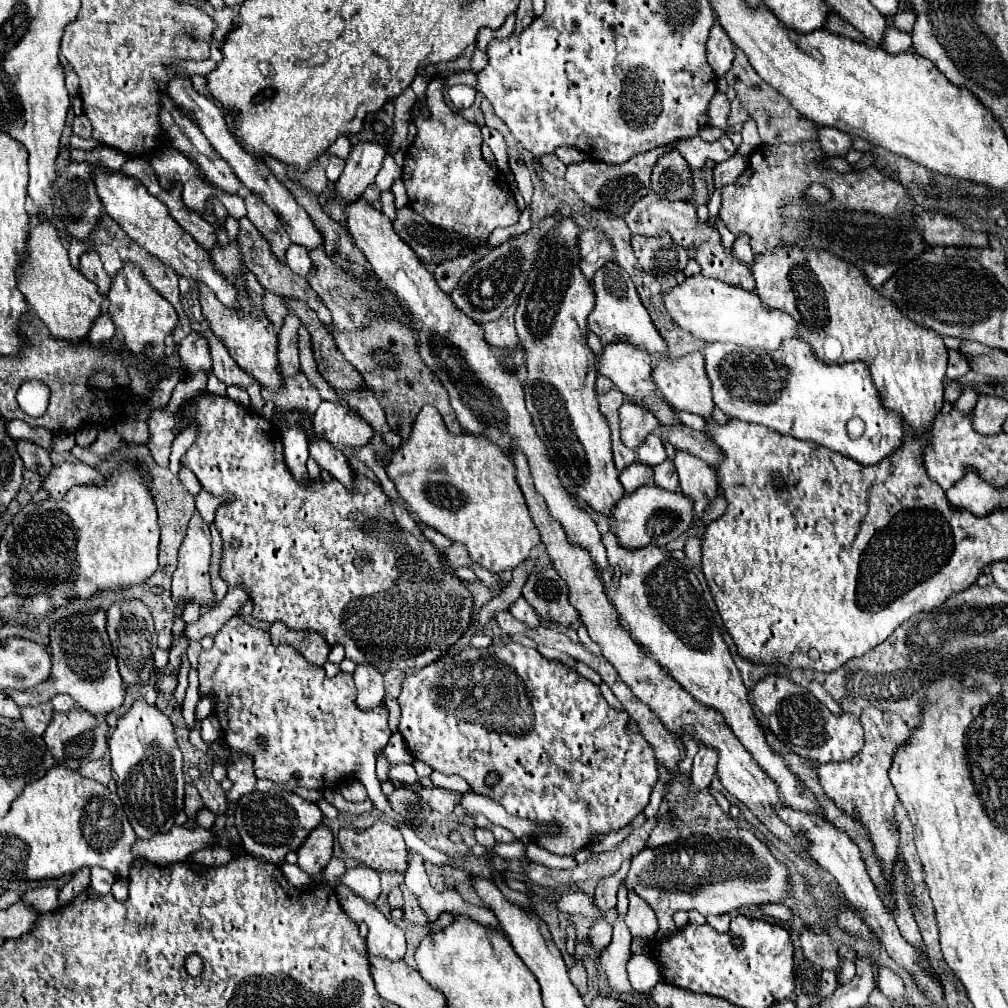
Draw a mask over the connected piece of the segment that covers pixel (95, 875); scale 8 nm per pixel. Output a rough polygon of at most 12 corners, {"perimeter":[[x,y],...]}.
{"perimeter":[[101,867],[91,869],[91,889],[109,893],[115,877]]}

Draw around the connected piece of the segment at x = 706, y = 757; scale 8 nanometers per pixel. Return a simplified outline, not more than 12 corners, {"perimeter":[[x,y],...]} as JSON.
{"perimeter":[[698,743],[699,750],[689,775],[695,791],[709,787],[717,753]]}

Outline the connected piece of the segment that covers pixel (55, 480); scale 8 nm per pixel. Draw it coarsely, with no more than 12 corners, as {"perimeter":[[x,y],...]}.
{"perimeter":[[81,461],[59,463],[43,489],[61,501],[69,487],[101,483],[103,475]]}

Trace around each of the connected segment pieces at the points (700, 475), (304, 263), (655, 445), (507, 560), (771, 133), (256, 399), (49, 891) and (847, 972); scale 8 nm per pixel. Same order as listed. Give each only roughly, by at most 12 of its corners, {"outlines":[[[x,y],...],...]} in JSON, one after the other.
{"outlines":[[[675,451],[681,491],[699,519],[717,497],[717,473],[699,457]],[[291,243],[285,261],[305,277],[311,271],[309,251]],[[651,433],[637,449],[645,465],[659,465],[667,459],[663,441]],[[433,405],[385,471],[491,573],[541,541],[513,459]],[[735,49],[727,83],[757,121],[761,143],[817,141],[801,117]],[[211,333],[213,373],[225,385],[237,385],[251,397],[251,407],[261,411],[265,401],[257,379],[245,373]],[[55,887],[27,891],[25,903],[35,909],[53,911],[57,907]],[[845,959],[841,965],[841,985],[855,977],[855,963]]]}

